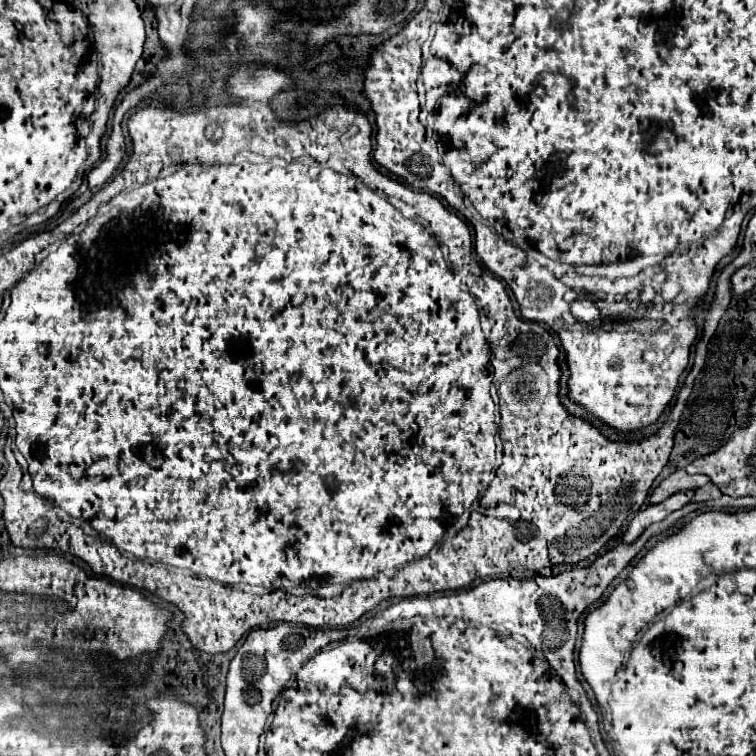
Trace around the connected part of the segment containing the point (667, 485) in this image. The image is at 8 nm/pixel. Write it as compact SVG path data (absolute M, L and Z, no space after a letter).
M677 470L671 476L667 476L655 490L653 496L649 498L651 504L661 504L675 492L687 492L687 490L697 490L709 482L707 476L689 476L685 470Z

